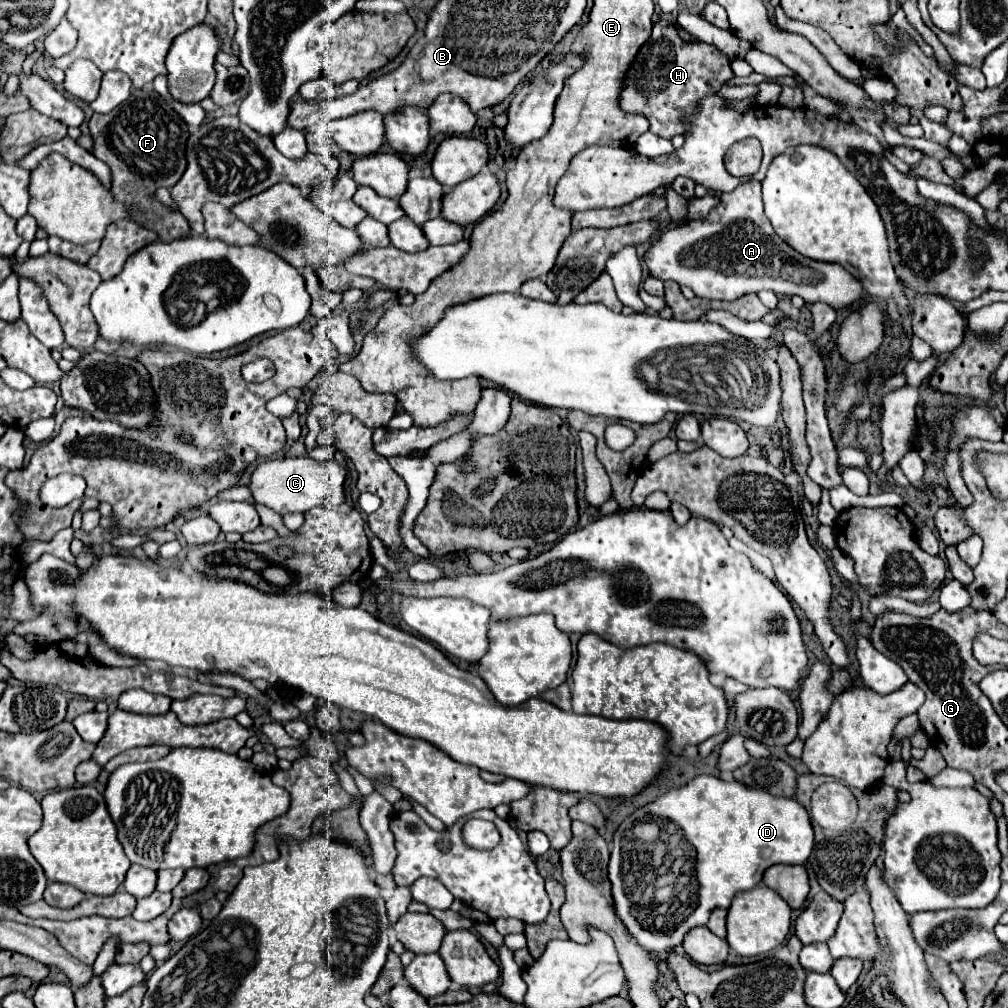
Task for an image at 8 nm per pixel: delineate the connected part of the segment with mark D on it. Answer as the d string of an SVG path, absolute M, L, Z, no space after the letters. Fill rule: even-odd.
M697 776L687 786L635 810L621 822L613 838L609 880L615 914L635 942L653 956L681 946L683 936L695 926L705 926L715 908L729 908L735 894L755 888L769 866L805 864L813 850L809 814L797 800L773 798L763 790L723 782L715 776Z

